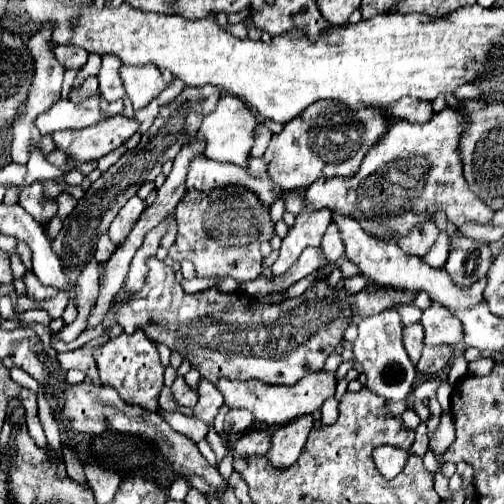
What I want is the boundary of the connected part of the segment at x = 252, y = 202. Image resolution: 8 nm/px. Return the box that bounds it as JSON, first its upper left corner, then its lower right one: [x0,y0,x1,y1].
[168,187,274,283]

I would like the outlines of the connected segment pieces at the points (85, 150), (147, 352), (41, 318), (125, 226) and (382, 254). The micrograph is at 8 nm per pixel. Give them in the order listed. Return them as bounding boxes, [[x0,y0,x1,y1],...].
[[52,115,140,163],[94,329,164,411],[17,309,51,327],[108,195,145,244],[332,213,488,311]]

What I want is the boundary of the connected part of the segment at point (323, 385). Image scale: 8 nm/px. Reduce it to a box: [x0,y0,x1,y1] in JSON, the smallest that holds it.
[218,371,336,425]

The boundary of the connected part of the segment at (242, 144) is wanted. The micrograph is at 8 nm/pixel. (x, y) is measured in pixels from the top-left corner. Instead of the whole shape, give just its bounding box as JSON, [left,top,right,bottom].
[200,95,258,167]

